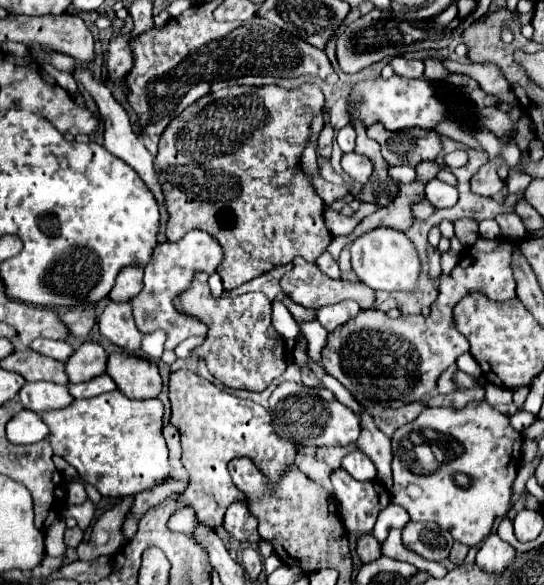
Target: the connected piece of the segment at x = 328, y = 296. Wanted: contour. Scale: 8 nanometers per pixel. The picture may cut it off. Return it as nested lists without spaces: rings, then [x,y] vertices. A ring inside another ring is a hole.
[[[302,256],[292,260],[294,268],[280,280],[282,290],[306,308],[322,308],[328,304],[338,304],[342,300],[358,300],[360,286],[346,280],[332,280],[320,272],[314,262],[306,262]]]

